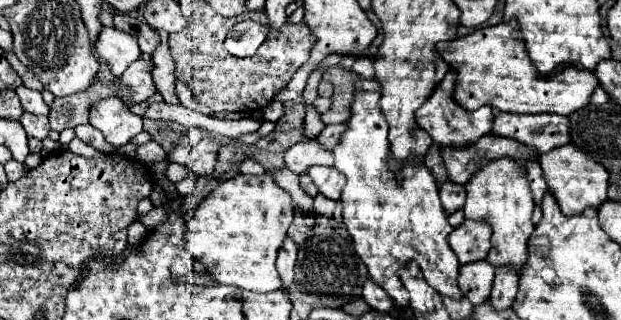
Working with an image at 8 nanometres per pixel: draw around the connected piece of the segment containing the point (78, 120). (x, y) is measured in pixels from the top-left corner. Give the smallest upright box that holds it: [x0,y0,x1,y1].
[49,78,119,132]

